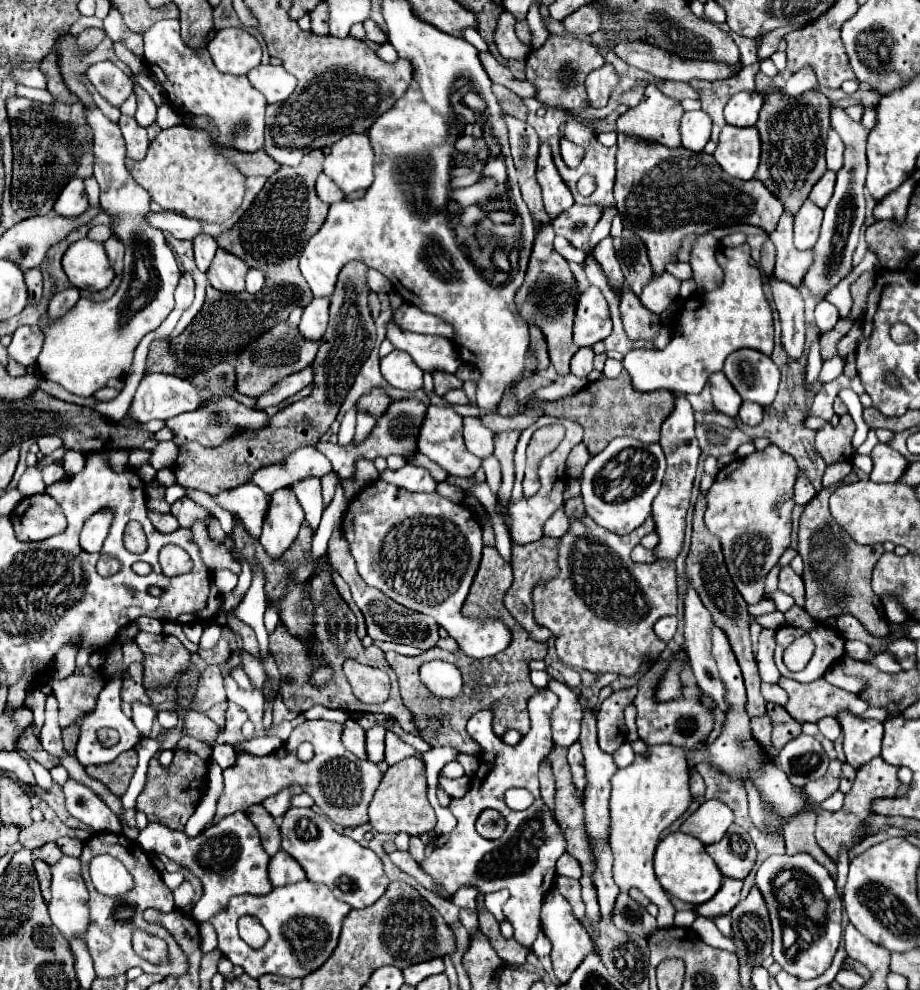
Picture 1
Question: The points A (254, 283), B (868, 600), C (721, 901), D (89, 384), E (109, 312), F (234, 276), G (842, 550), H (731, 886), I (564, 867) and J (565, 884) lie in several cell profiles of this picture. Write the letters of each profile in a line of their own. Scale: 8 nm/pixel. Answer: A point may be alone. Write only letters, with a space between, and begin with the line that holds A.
A
B G
C H
D E
F
I
J

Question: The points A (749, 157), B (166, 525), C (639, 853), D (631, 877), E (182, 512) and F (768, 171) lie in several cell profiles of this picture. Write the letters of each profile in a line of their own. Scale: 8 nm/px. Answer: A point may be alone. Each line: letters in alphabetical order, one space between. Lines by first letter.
A
B
C D
E
F

